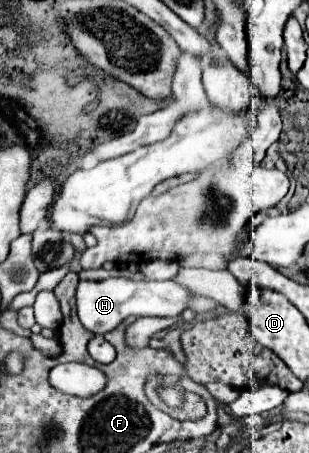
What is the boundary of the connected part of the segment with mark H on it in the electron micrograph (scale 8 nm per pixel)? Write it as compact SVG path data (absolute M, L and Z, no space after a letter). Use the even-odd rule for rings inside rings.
M110 277L102 281L80 281L76 291L76 307L82 325L94 335L104 335L120 325L126 317L174 317L180 315L194 293L176 281L134 281L126 277Z

